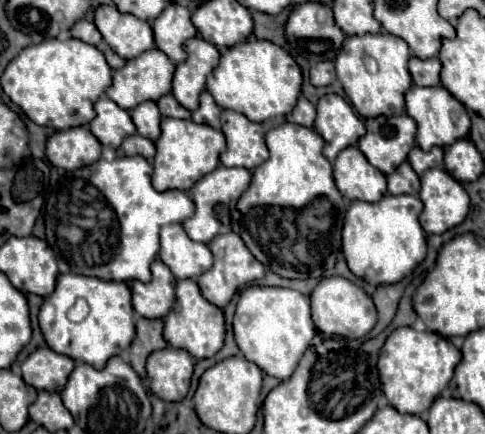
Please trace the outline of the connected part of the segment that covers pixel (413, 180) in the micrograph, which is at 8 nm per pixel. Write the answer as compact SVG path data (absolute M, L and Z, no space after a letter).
M408 162L400 164L388 176L388 192L390 194L412 194L412 196L420 192L420 176L414 172L414 168Z

